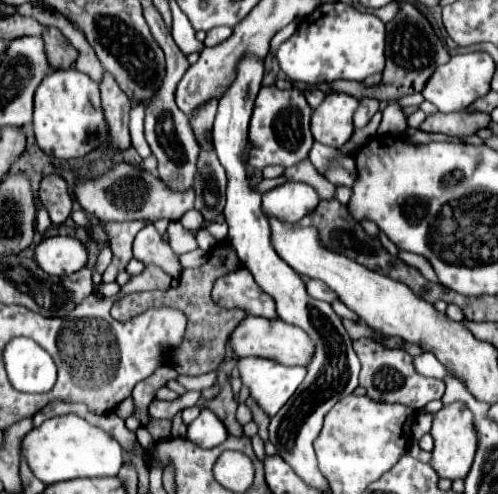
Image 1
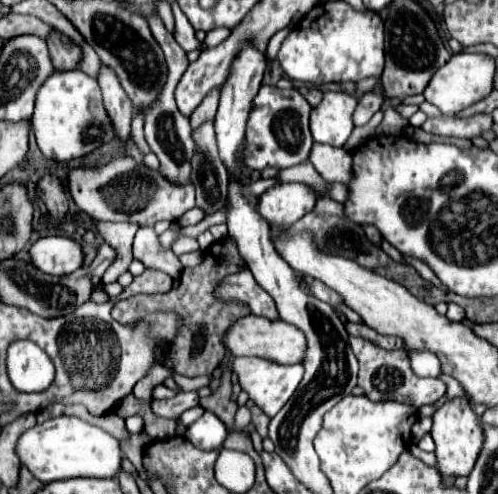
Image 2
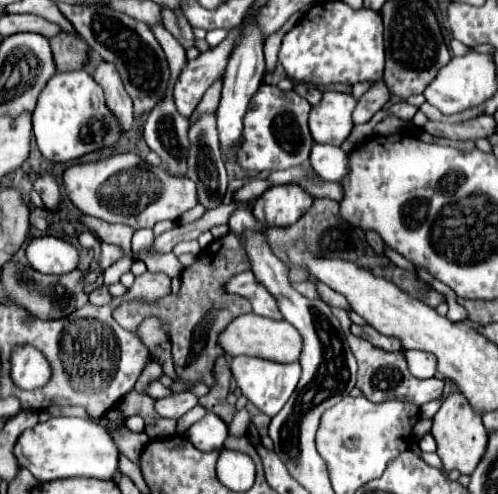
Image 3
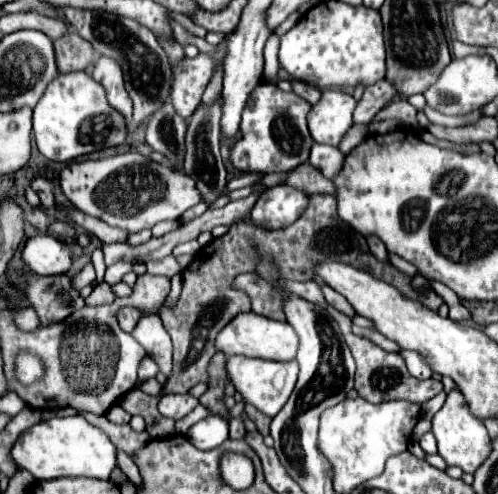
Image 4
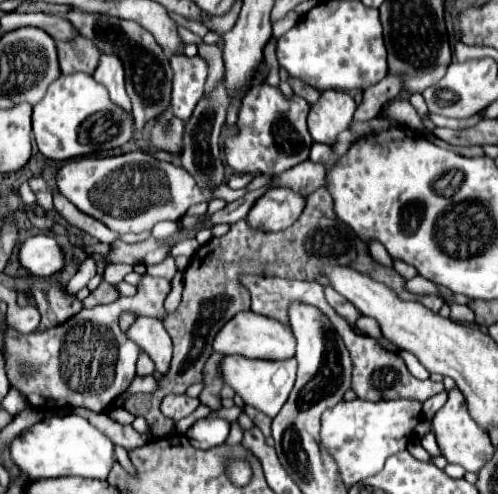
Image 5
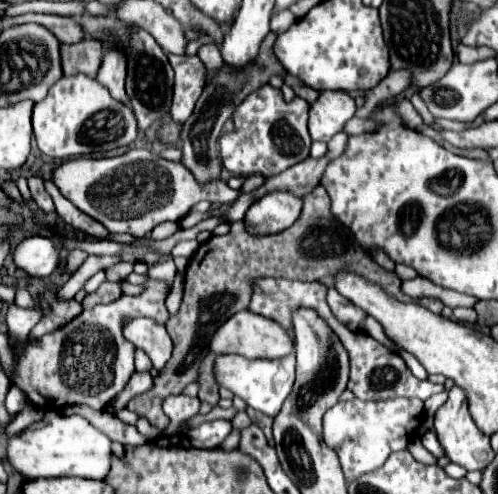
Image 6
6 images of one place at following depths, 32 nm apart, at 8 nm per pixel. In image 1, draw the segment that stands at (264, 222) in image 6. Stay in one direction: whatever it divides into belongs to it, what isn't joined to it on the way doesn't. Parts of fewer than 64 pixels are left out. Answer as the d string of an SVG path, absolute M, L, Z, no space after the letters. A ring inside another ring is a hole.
M286 182L278 188L272 188L264 196L264 214L276 216L278 220L296 224L306 214L310 214L320 198L318 192L304 182Z

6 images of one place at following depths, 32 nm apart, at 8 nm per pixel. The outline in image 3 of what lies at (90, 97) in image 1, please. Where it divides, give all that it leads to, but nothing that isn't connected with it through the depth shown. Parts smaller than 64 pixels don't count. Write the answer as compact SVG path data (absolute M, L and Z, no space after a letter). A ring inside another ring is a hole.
M84 70L56 72L48 80L32 112L32 132L36 136L36 144L42 156L54 162L80 158L122 138L120 128L116 128L116 118L112 116L112 112L108 112L104 104L104 94L100 92L100 86Z

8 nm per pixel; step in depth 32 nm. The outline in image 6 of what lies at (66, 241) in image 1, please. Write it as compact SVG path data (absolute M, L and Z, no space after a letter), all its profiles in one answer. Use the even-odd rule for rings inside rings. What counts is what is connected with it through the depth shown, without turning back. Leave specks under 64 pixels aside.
M32 236L16 246L14 262L34 278L48 278L60 266L60 256L52 238Z

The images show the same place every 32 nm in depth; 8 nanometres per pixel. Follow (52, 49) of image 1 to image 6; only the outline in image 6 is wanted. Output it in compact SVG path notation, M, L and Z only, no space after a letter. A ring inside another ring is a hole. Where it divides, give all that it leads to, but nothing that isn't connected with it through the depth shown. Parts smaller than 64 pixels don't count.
M82 38L76 44L60 44L60 58L62 58L62 70L64 76L72 74L88 74L96 76L96 68L100 68L104 48L96 44L92 38Z

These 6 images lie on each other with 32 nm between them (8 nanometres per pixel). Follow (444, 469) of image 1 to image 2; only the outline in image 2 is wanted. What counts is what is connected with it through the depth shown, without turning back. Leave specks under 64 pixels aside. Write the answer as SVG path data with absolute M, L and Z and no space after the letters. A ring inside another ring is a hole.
M462 398L444 402L440 410L434 412L434 424L430 430L436 442L436 470L442 476L468 476L472 464L476 462L476 452L480 452L480 424L476 424L476 414Z

